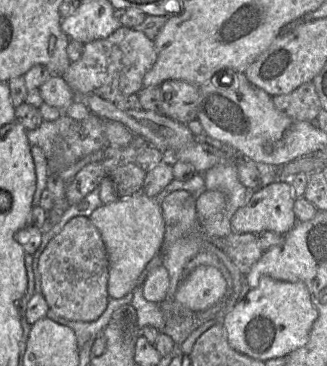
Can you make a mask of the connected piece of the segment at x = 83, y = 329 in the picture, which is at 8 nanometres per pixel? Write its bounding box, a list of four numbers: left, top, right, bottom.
[46,292,132,350]

